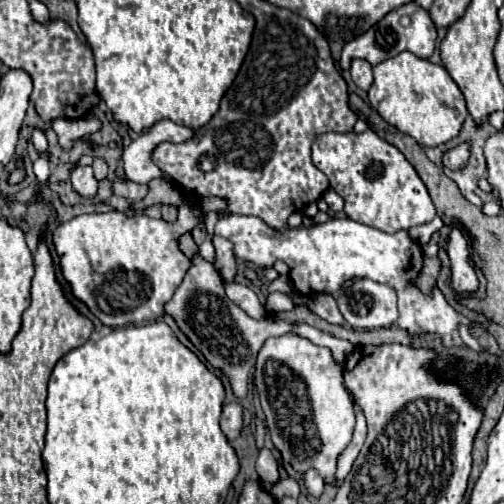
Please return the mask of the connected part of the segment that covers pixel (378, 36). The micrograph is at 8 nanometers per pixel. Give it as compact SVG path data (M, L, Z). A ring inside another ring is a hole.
M409 2L409 4L405 4L405 6L401 6L401 8L393 10L393 12L389 12L381 22L377 22L365 34L361 34L355 40L347 42L345 48L343 48L343 54L341 54L341 62L339 64L341 64L343 70L347 70L349 68L349 62L353 58L363 58L371 66L375 66L375 64L383 62L387 58L397 56L403 50L409 50L409 52L413 52L419 58L429 58L433 54L433 50L435 50L435 40L437 40L437 28L435 28L429 12L425 8L421 8L419 4L415 4L415 2ZM401 16L407 16L411 20L411 24L409 26L403 26L401 24Z

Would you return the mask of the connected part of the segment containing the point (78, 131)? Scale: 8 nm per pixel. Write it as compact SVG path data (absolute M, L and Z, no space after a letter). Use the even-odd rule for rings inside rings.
M53 118L51 128L57 132L59 136L59 144L69 150L73 146L73 142L81 140L83 136L89 136L91 132L101 128L101 122L97 118L93 120L69 120L69 118Z

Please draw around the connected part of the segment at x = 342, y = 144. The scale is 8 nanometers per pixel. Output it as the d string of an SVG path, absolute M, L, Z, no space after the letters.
M371 128L365 132L321 134L313 144L313 164L329 178L331 188L345 200L345 214L381 232L409 230L427 224L435 216L431 196L411 162Z

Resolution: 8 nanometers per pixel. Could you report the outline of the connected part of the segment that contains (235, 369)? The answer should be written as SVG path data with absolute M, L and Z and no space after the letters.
M195 254L191 258L191 266L183 278L183 284L175 290L173 298L165 304L165 312L177 322L179 330L193 342L193 346L205 356L205 360L213 368L223 372L223 376L229 380L231 392L237 398L247 396L247 382L249 382L251 368L255 366L257 354L269 336L281 336L287 332L297 332L299 336L309 338L313 344L329 348L333 352L335 360L345 360L355 350L355 346L351 342L335 338L335 336L321 332L321 330L307 326L307 324L293 326L293 324L287 324L279 318L255 320L255 318L247 316L247 312L243 312L239 306L235 306L227 298L223 282L219 278L219 272L201 254Z

